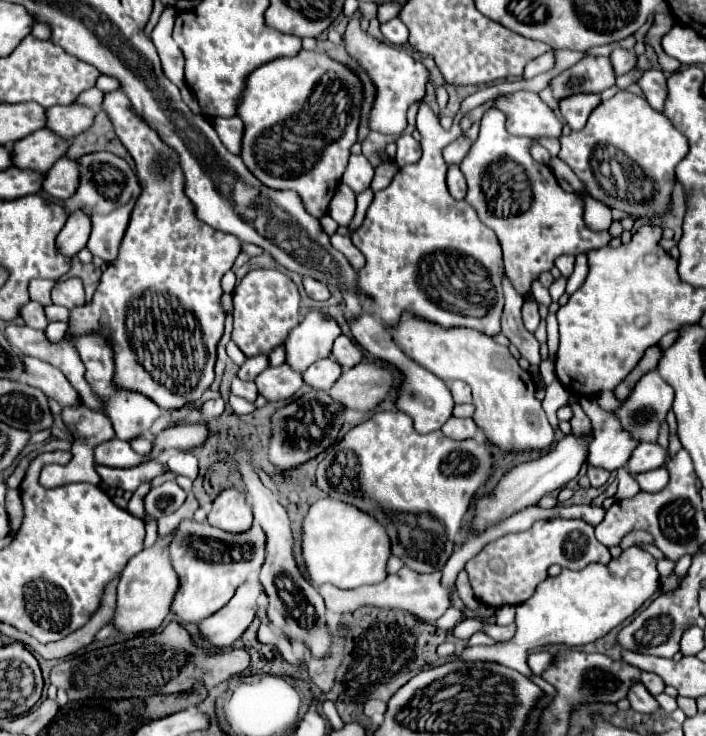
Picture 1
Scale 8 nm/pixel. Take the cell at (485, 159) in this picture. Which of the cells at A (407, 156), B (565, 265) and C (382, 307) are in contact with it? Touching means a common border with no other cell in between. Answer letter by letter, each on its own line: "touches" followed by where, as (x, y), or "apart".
A: apart
B: touches (563, 254)
C: touches (491, 230)

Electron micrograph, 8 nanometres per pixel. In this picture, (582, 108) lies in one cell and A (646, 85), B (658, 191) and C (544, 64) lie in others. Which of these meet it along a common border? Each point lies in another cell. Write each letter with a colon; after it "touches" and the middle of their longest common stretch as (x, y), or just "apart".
A: apart
B: touches (587, 119)
C: apart

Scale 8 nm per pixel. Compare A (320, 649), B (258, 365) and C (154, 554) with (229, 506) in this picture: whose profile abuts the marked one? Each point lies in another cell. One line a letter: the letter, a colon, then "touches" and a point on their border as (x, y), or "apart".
A: touches (250, 507)
B: apart
C: apart

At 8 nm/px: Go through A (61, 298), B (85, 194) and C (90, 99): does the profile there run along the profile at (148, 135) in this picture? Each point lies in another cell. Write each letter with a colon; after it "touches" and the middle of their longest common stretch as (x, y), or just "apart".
A: touches (78, 306)
B: touches (130, 216)
C: touches (101, 101)

